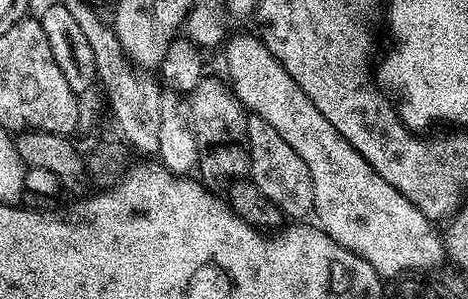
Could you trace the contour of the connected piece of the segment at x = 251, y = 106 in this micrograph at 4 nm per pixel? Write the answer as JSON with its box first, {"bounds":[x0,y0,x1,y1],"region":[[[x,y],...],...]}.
{"bounds":[225,36,446,279],"region":[[[245,36],[237,39],[227,50],[225,66],[229,69],[228,85],[246,111],[267,120],[267,124],[271,124],[271,128],[275,128],[275,132],[279,132],[279,136],[283,136],[283,140],[287,140],[287,144],[299,152],[299,160],[307,164],[307,172],[313,181],[313,214],[326,234],[330,234],[355,256],[367,260],[386,279],[396,279],[410,272],[429,272],[425,270],[433,270],[441,261],[446,261],[445,243],[442,235],[437,235],[433,227],[436,225],[423,212],[419,212],[419,208],[415,208],[407,196],[391,188],[391,184],[387,184],[387,180],[383,180],[383,176],[379,176],[379,172],[375,172],[367,160],[363,160],[360,152],[333,127],[327,116],[323,116],[323,112],[319,112],[319,108],[307,100],[303,88],[299,88],[299,84],[287,76],[275,56],[269,54],[269,49],[260,37]]]}

